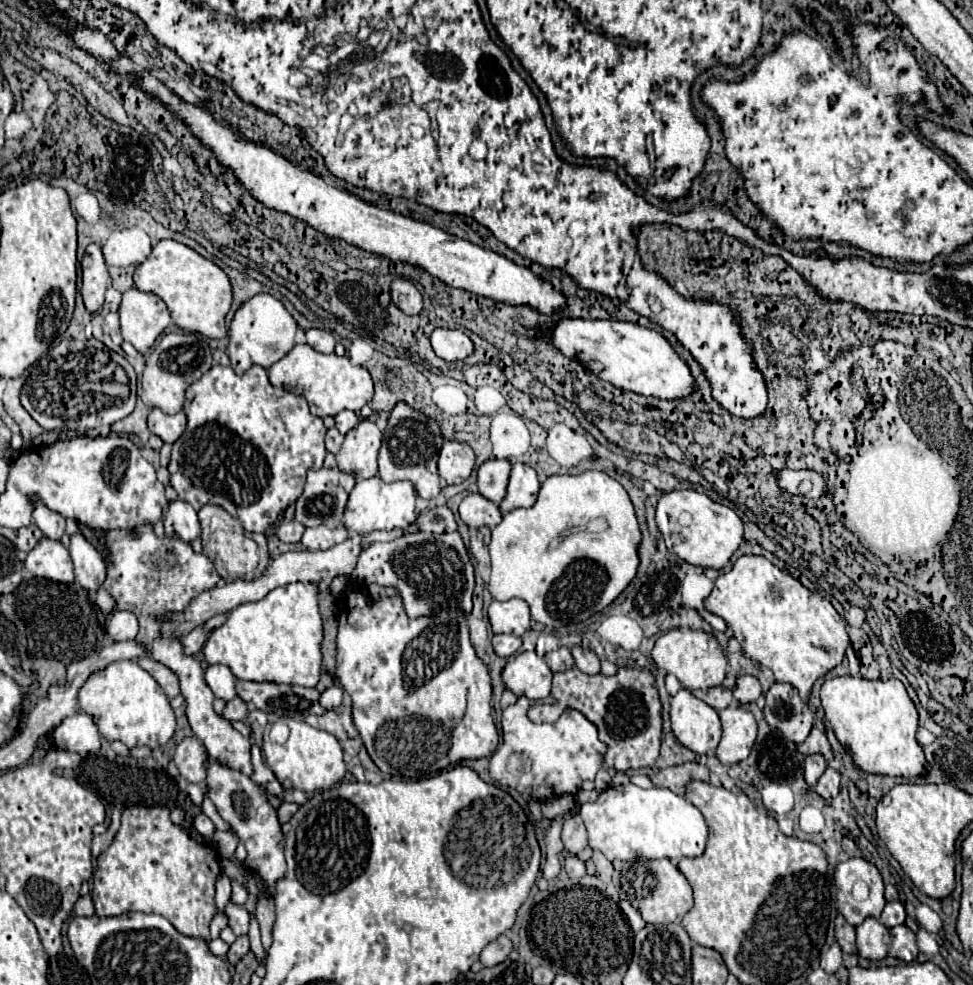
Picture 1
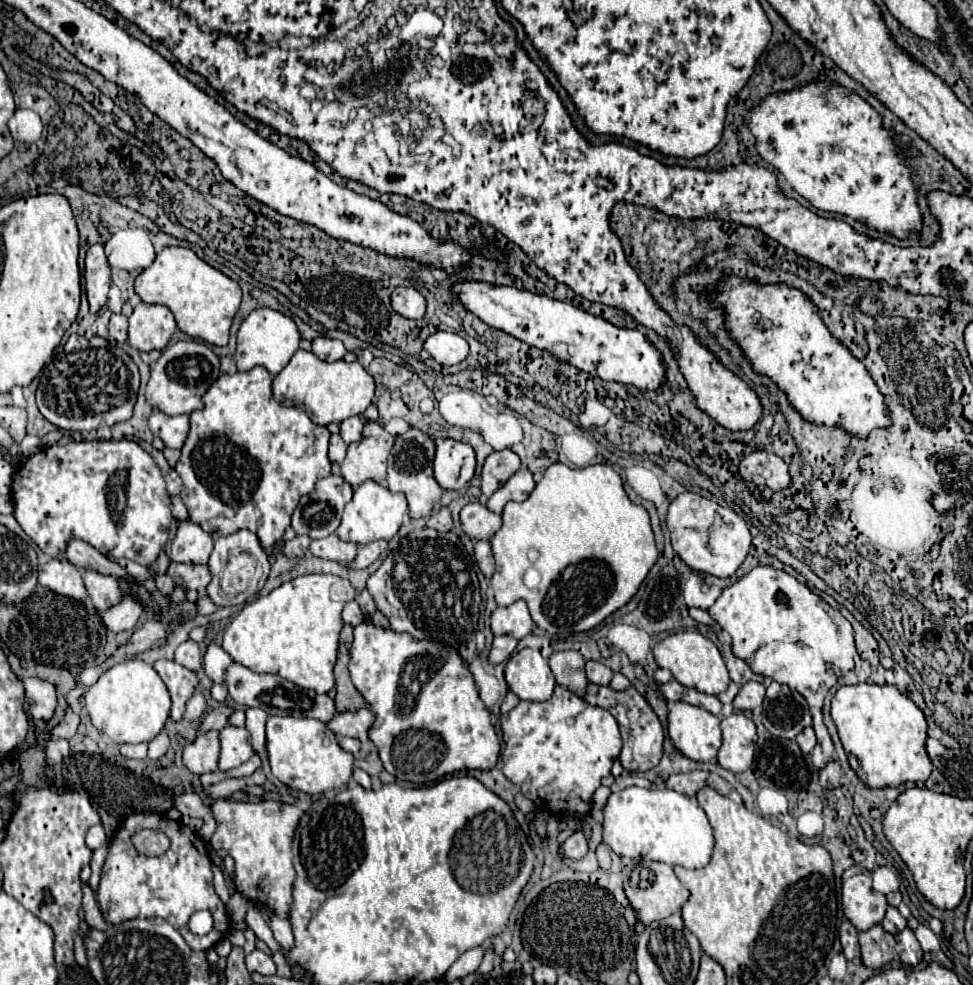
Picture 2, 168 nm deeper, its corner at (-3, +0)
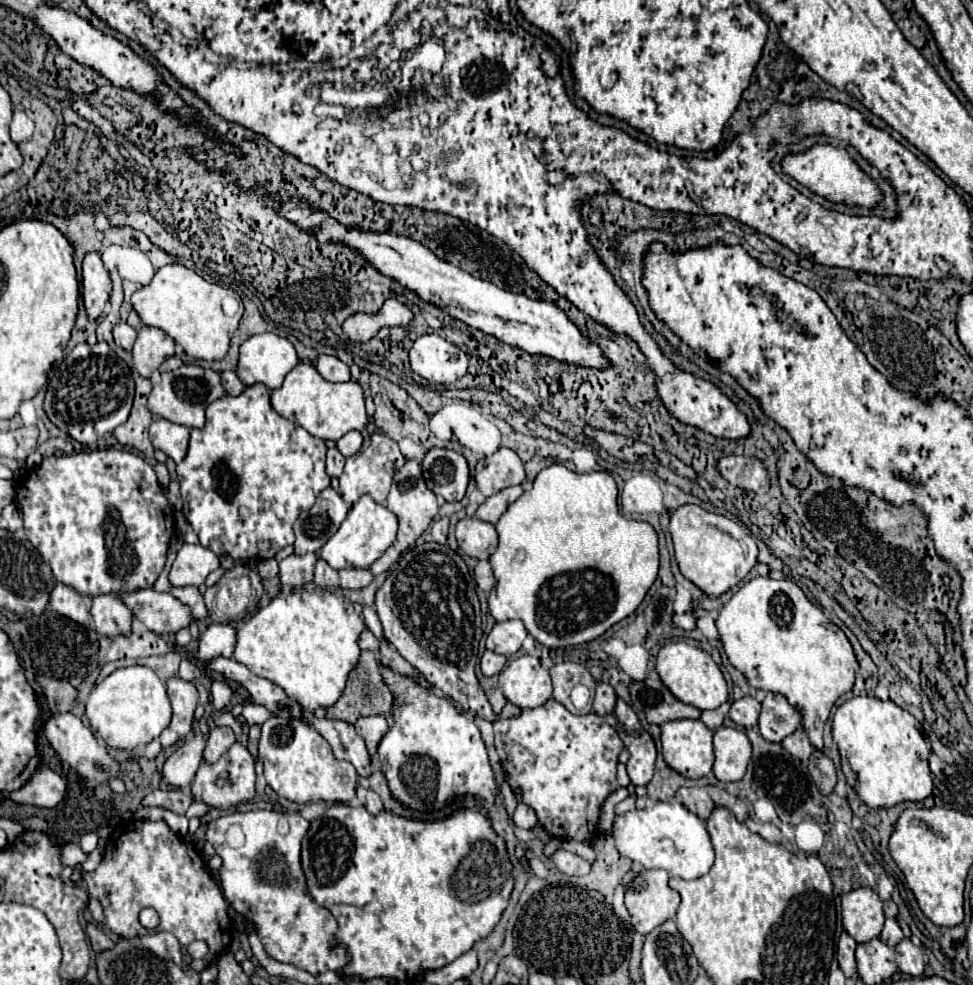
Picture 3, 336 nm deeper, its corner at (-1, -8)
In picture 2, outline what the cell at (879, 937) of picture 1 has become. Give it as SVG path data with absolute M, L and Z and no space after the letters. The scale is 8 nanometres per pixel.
M880 924L872 926L866 932L860 932L860 950L862 950L862 962L868 968L882 968L886 966L896 950L896 940L890 932L886 932Z

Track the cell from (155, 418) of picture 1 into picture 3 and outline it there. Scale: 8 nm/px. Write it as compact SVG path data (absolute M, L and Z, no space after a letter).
M156 418L150 426L150 440L152 440L154 448L162 450L174 462L180 462L186 456L188 436L190 436L190 428L172 424L164 418Z

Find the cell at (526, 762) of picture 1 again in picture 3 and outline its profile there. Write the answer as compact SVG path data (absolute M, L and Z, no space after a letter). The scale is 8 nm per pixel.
M552 698L540 708L524 708L514 718L498 718L494 746L506 782L514 792L522 792L522 802L536 812L550 836L594 842L598 814L604 800L616 790L618 754L624 750L608 718L594 712L574 716Z

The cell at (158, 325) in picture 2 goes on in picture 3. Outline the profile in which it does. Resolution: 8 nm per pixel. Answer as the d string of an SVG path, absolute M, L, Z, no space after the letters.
M140 324L138 336L132 348L132 356L140 376L150 378L150 374L158 370L158 366L166 358L174 356L174 340L160 328Z

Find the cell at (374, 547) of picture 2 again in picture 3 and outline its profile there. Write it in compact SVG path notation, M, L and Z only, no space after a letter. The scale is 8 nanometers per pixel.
M406 460L406 464L394 474L394 482L392 482L392 488L390 488L390 494L388 494L388 508L390 512L394 512L398 516L398 522L400 522L400 528L398 528L398 538L396 542L368 568L374 576L386 572L390 568L392 562L396 562L400 558L400 554L404 550L408 550L416 538L430 526L430 522L434 520L434 516L438 514L438 502L436 502L436 494L426 486L424 482L424 476L422 476L422 466L420 462L416 460Z

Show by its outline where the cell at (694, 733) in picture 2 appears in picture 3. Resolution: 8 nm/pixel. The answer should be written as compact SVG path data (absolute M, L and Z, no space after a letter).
M670 720L662 726L662 756L686 778L710 774L714 764L712 730L702 720Z

